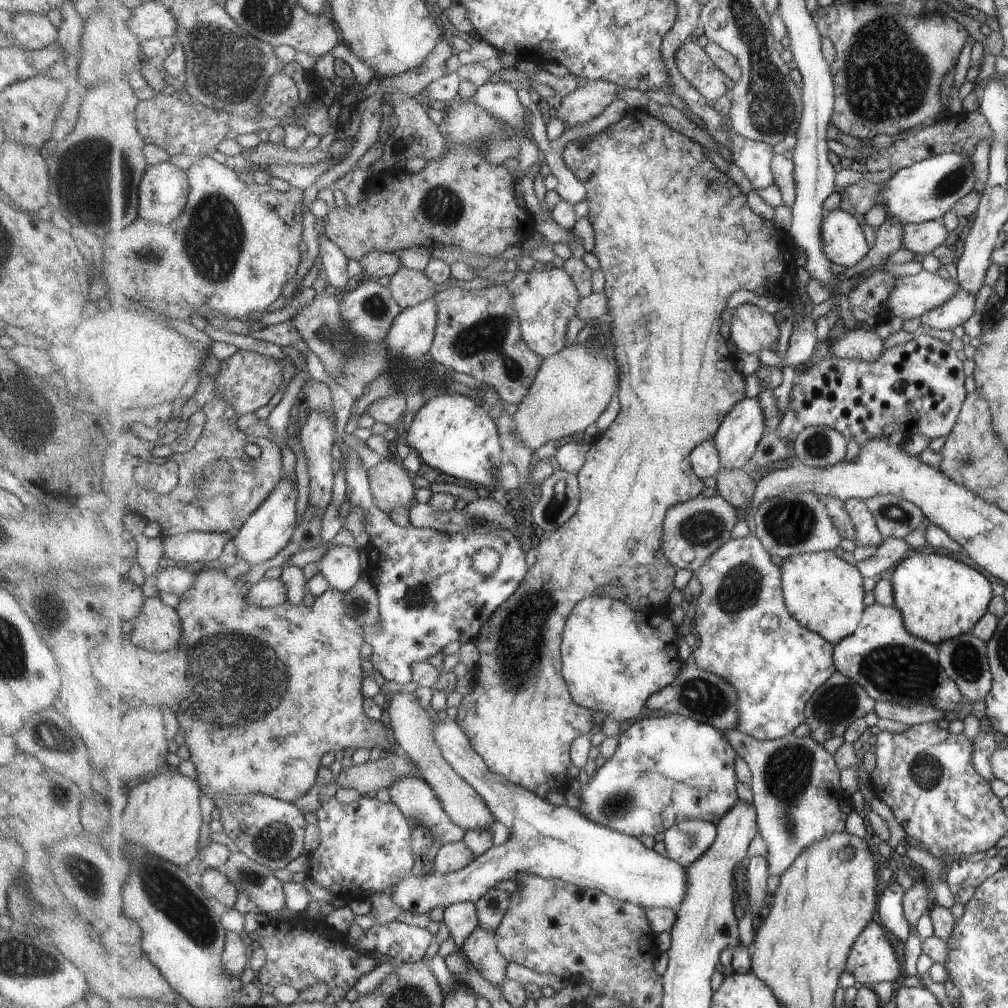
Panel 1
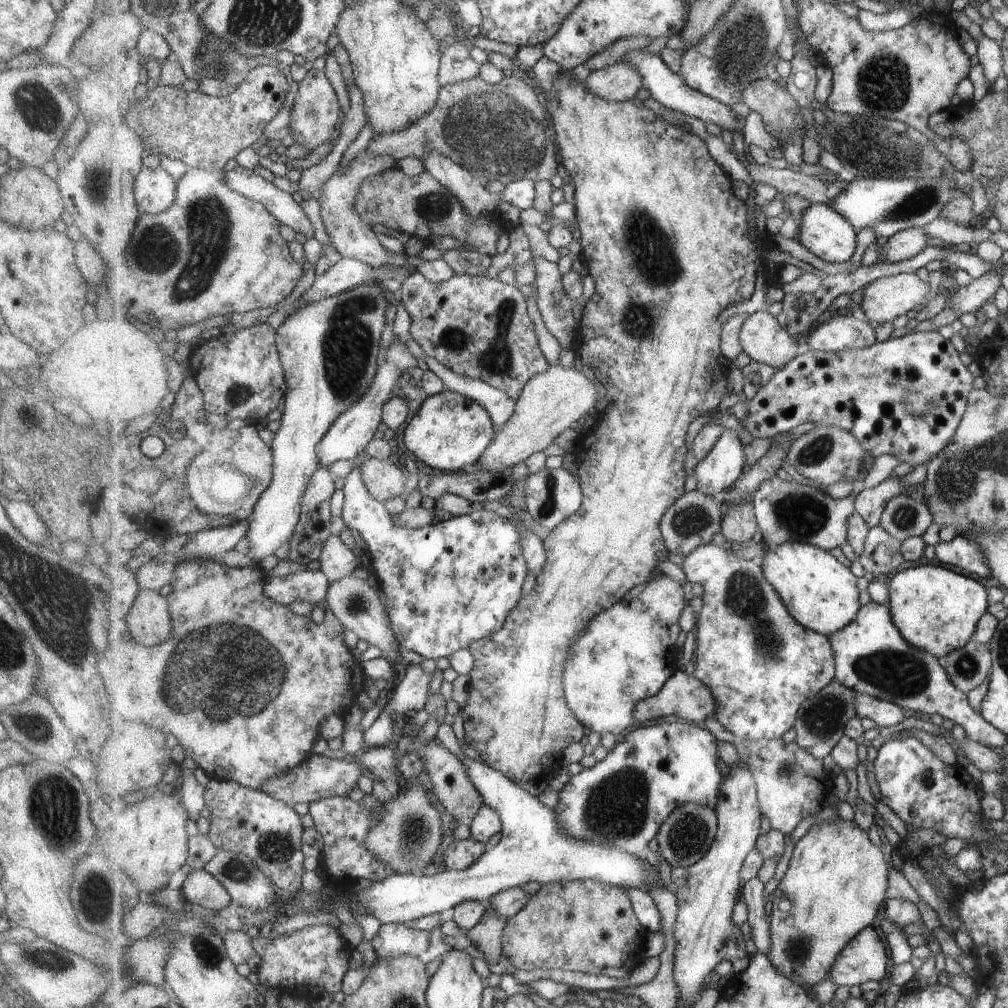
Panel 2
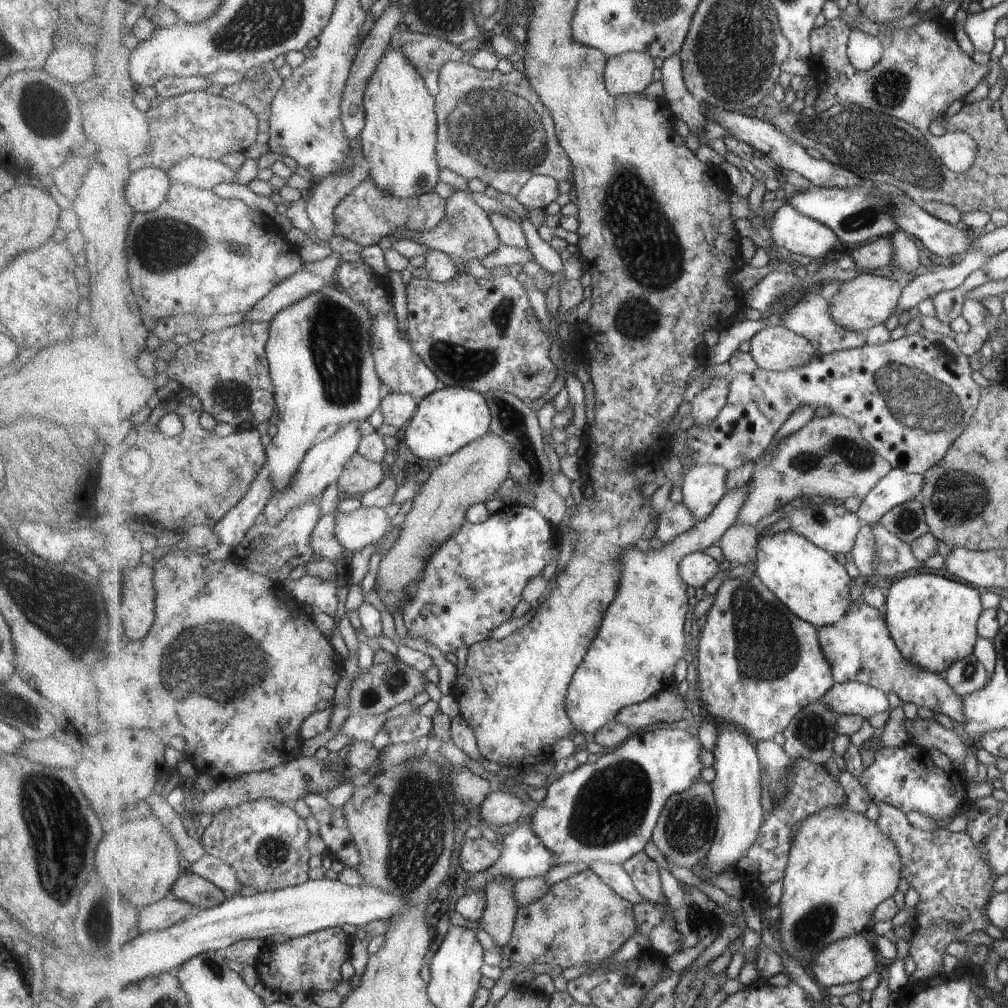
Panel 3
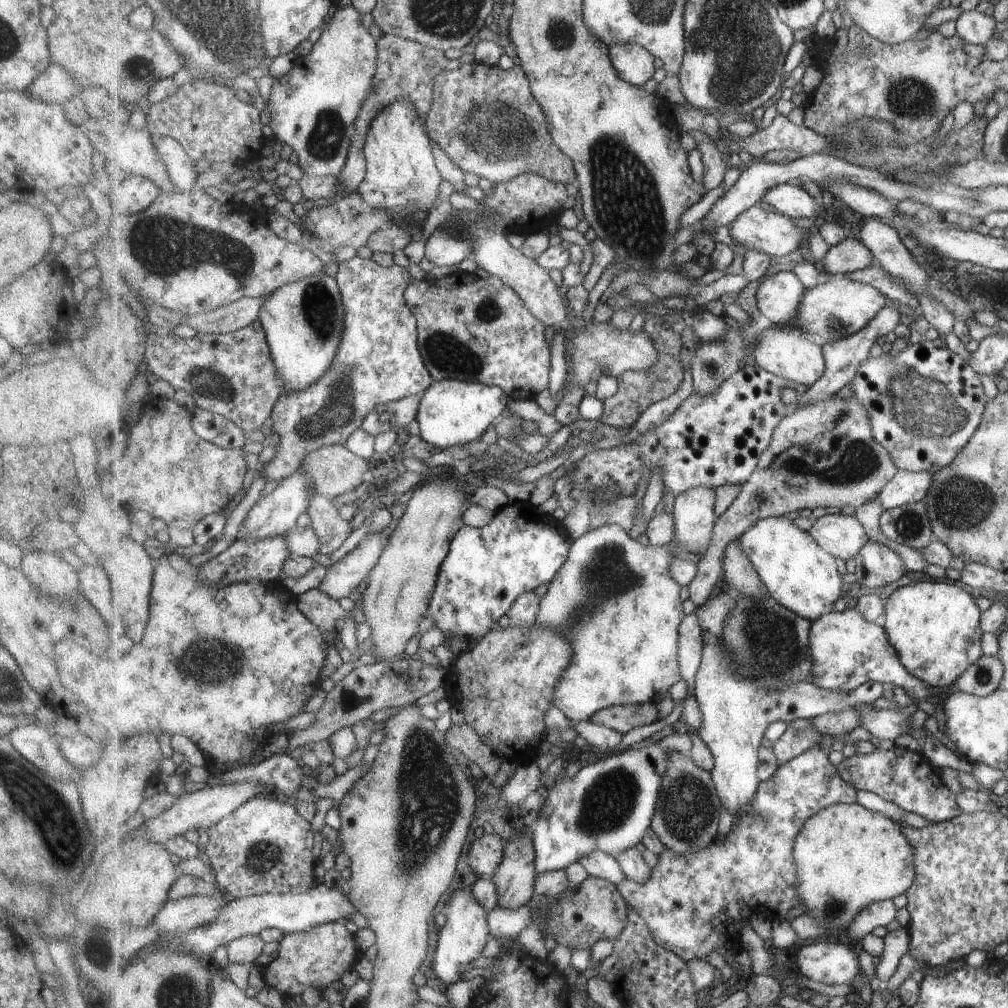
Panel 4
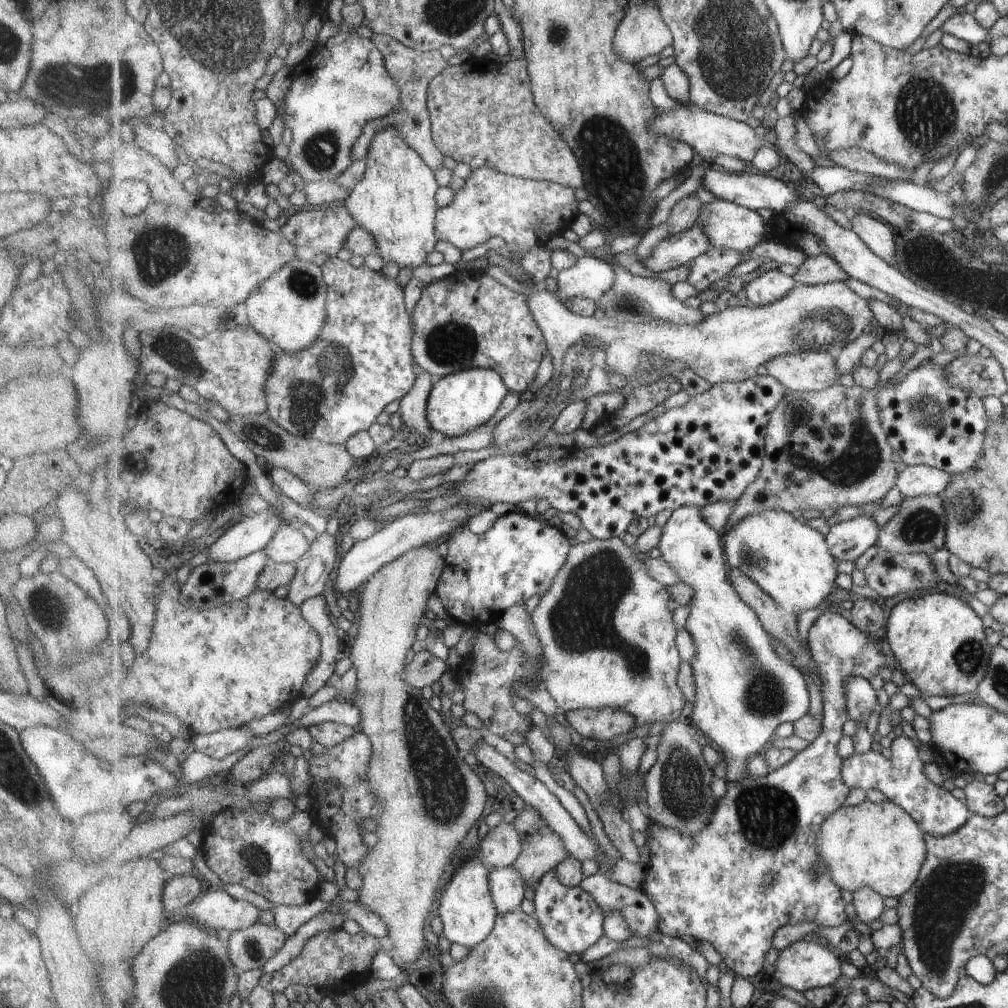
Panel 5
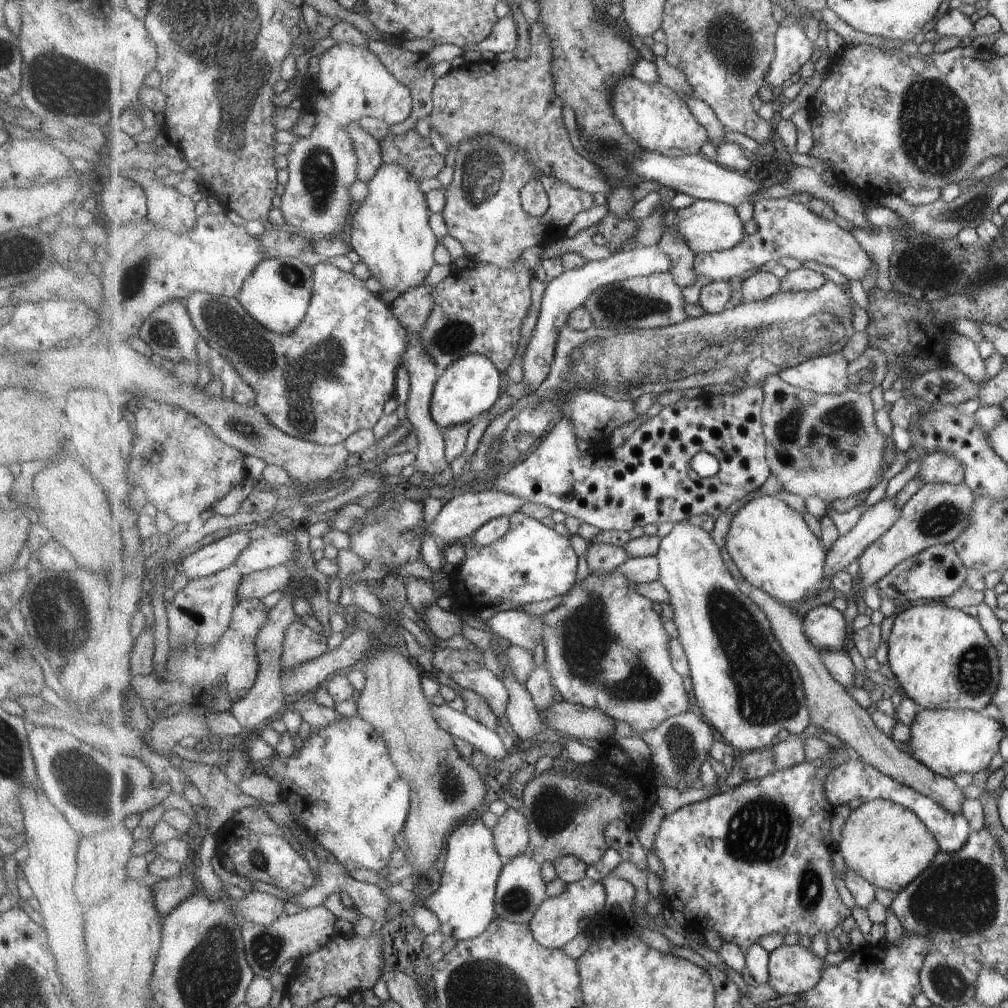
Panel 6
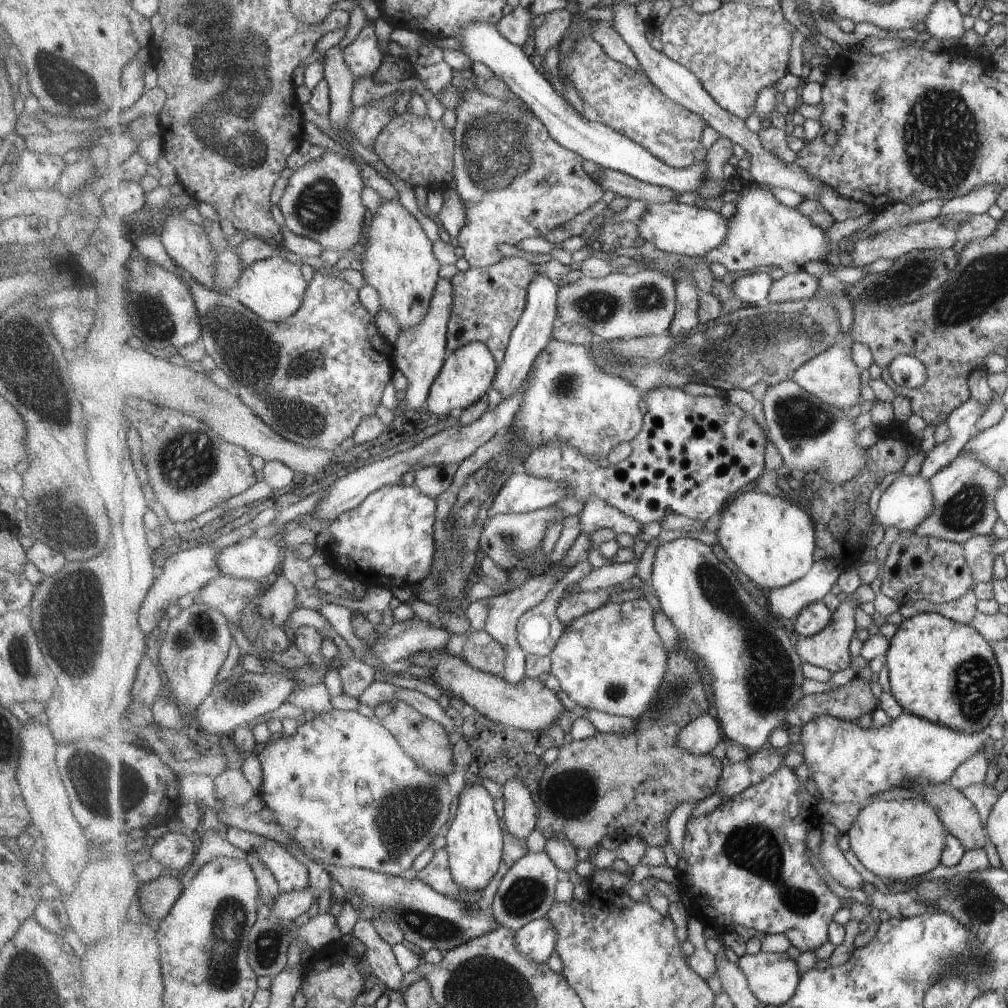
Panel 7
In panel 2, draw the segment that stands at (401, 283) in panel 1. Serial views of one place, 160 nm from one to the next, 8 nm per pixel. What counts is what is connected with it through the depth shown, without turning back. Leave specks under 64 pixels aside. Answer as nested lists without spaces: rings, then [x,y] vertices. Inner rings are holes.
[[[367,150],[357,154],[357,157],[351,160],[349,164],[337,166],[335,174],[325,182],[325,186],[322,188],[323,197],[319,200],[320,213],[332,245],[343,257],[357,258],[361,262],[367,261],[375,268],[385,266],[403,267],[408,269],[412,275],[418,271],[418,266],[411,266],[406,262],[405,258],[409,257],[407,254],[391,252],[391,250],[387,250],[385,246],[382,246],[378,235],[371,230],[371,225],[364,222],[356,210],[356,199],[361,184],[368,177],[395,168],[395,166],[397,167],[397,160],[391,158],[391,156],[373,156]]]

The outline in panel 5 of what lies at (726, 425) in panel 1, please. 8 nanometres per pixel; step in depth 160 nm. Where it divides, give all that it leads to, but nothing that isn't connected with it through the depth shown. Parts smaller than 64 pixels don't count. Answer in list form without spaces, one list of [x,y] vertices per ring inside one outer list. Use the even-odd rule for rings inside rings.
[[[681,506],[672,513],[669,520],[663,526],[664,533],[662,534],[658,550],[661,552],[663,560],[666,560],[680,576],[681,585],[690,586],[695,589],[695,594],[688,604],[689,616],[684,624],[684,628],[689,631],[689,634],[693,637],[695,646],[697,647],[696,657],[692,660],[692,667],[694,668],[694,682],[696,684],[696,697],[694,704],[692,705],[691,722],[696,727],[700,734],[707,736],[712,740],[714,748],[718,750],[720,754],[723,754],[723,760],[727,764],[727,781],[739,782],[746,779],[747,775],[751,775],[751,770],[749,770],[749,764],[752,764],[750,756],[755,756],[759,753],[765,752],[765,746],[767,742],[771,742],[775,737],[775,730],[783,724],[783,722],[797,722],[801,720],[804,716],[809,714],[809,708],[811,708],[811,694],[809,694],[809,686],[805,682],[805,676],[801,669],[798,669],[795,665],[792,665],[779,654],[776,647],[776,642],[773,636],[769,634],[768,629],[764,627],[761,622],[760,616],[747,604],[741,595],[735,592],[735,587],[733,586],[732,580],[728,577],[730,574],[730,566],[728,565],[727,555],[725,554],[723,535],[717,532],[703,516],[703,512],[692,506]]]

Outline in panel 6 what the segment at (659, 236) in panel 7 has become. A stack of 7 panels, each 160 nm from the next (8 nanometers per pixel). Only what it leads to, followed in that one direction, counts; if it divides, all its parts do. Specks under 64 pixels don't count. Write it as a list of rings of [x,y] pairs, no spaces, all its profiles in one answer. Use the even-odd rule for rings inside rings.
[[[705,199],[695,200],[682,209],[670,208],[662,216],[662,235],[670,227],[674,227],[694,250],[695,254],[724,251],[737,246],[747,236],[745,224],[739,218],[733,205]]]

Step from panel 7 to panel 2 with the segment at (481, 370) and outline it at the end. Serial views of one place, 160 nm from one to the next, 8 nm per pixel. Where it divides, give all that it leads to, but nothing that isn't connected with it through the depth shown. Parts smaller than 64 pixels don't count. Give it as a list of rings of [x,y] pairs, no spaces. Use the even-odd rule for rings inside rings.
[[[445,391],[443,393],[427,397],[418,412],[409,422],[403,434],[405,447],[413,455],[434,469],[437,473],[469,474],[479,471],[481,458],[489,450],[496,435],[498,426],[494,424],[492,417],[483,405],[470,400],[468,397],[457,392]]]

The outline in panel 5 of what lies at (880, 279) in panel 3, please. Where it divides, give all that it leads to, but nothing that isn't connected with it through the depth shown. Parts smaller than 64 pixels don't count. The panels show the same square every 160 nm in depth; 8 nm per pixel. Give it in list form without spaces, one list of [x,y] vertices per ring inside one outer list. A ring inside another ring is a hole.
[[[836,281],[826,284],[819,285],[798,285],[795,290],[791,290],[789,295],[785,296],[783,300],[777,300],[775,304],[767,304],[767,306],[738,306],[738,307],[727,307],[724,311],[719,311],[714,315],[705,317],[699,324],[696,325],[676,325],[673,323],[659,322],[658,325],[645,325],[643,323],[624,323],[619,319],[612,319],[611,317],[604,316],[602,318],[586,317],[585,315],[574,313],[565,302],[561,300],[561,296],[558,293],[545,289],[534,288],[532,292],[524,291],[525,296],[528,296],[528,304],[532,309],[533,316],[536,317],[536,321],[540,324],[541,330],[544,332],[546,344],[548,346],[547,353],[551,356],[553,362],[553,374],[549,381],[541,387],[538,392],[533,396],[523,397],[516,407],[507,414],[502,420],[500,420],[492,430],[494,436],[495,447],[492,449],[492,454],[501,455],[501,451],[505,450],[509,455],[522,455],[529,453],[545,438],[545,434],[552,430],[553,424],[556,423],[557,417],[575,401],[588,401],[594,396],[603,393],[621,393],[628,397],[637,387],[643,385],[655,384],[656,382],[662,382],[664,378],[681,376],[681,372],[685,372],[685,368],[688,368],[692,373],[698,377],[708,381],[711,385],[722,383],[725,381],[740,383],[746,381],[751,377],[759,374],[765,364],[781,355],[790,355],[803,351],[827,351],[828,353],[840,354],[842,350],[853,341],[856,341],[863,333],[866,332],[873,319],[876,318],[875,313],[872,309],[872,302],[861,298],[847,287],[844,281]]]

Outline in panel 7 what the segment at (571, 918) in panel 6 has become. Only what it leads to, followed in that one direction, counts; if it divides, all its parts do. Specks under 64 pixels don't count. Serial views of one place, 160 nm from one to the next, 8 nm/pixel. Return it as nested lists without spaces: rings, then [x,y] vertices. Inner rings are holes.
[[[546,917],[527,924],[516,932],[516,948],[536,964],[547,965],[551,954],[556,952],[559,932]]]

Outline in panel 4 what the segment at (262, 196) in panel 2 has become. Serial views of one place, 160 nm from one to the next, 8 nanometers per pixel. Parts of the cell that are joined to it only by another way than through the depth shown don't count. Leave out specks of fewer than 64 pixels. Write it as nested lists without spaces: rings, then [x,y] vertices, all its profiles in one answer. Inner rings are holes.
[[[152,136],[152,138],[175,188],[181,193],[191,191],[199,175],[195,170],[195,160],[187,155],[185,148],[175,138],[169,136],[161,136],[161,138]]]

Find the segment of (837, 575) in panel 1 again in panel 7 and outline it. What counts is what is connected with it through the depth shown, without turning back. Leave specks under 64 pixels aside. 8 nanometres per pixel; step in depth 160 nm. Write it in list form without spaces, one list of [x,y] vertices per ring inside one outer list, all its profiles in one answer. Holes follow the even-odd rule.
[[[753,489],[751,492],[737,496],[720,516],[720,527],[716,532],[719,544],[731,561],[737,564],[739,571],[756,583],[765,593],[787,588],[789,584],[796,583],[797,580],[808,575],[817,562],[816,522],[801,506],[797,506],[781,496],[771,496],[765,492],[761,494]]]

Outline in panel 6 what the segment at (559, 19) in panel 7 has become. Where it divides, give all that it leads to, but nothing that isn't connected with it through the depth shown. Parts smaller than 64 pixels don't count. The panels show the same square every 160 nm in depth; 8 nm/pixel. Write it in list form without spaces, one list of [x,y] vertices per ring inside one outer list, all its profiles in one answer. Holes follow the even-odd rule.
[[[541,21],[529,23],[531,38],[531,50],[528,58],[522,60],[509,60],[501,63],[497,60],[489,62],[478,61],[476,63],[463,64],[458,69],[449,70],[442,77],[436,80],[433,87],[434,111],[430,119],[431,126],[441,134],[445,144],[452,146],[455,150],[460,149],[460,144],[467,139],[480,139],[481,135],[497,135],[498,139],[503,139],[506,143],[511,143],[517,147],[528,159],[546,175],[553,175],[563,182],[573,185],[576,189],[581,189],[590,193],[610,194],[612,184],[602,169],[601,165],[594,163],[591,158],[583,158],[571,144],[569,132],[565,128],[565,118],[563,118],[562,98],[556,91],[556,80],[553,72],[554,52],[552,40],[548,33],[548,28]]]

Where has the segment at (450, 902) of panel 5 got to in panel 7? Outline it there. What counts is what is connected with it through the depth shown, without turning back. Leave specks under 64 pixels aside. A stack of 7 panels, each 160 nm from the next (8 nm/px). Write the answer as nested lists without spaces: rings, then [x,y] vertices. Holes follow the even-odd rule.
[[[467,783],[459,795],[456,818],[445,835],[453,879],[466,891],[485,890],[504,861],[504,821],[495,812],[495,798],[481,783]]]

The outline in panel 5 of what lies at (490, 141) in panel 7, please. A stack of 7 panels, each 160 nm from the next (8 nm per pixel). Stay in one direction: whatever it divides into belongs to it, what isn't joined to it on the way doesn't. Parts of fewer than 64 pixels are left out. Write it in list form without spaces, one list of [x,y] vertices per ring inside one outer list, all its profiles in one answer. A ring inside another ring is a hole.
[[[493,163],[472,170],[471,176],[464,180],[464,186],[456,191],[455,200],[449,206],[440,208],[436,217],[437,240],[447,242],[456,250],[471,250],[485,244],[489,238],[502,238],[508,245],[513,258],[501,260],[493,257],[503,267],[510,266],[508,274],[519,283],[529,284],[530,276],[521,266],[524,256],[536,245],[542,245],[555,234],[570,235],[571,224],[578,216],[579,200],[573,188],[535,181],[525,177],[511,176],[499,172]]]

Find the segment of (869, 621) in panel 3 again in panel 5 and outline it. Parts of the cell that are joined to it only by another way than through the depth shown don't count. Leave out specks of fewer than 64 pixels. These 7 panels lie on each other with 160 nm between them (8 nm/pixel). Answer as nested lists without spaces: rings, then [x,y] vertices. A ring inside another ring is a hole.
[[[825,611],[823,614],[819,615],[809,629],[807,641],[817,661],[818,669],[822,674],[822,682],[819,683],[821,692],[823,692],[824,716],[822,720],[822,733],[809,744],[807,748],[800,751],[791,762],[770,772],[767,776],[757,778],[751,774],[747,775],[746,779],[739,782],[727,781],[727,790],[724,797],[718,801],[710,821],[698,834],[686,835],[686,832],[683,832],[680,828],[663,826],[662,824],[653,822],[653,820],[651,820],[651,823],[645,831],[647,832],[649,855],[651,857],[645,866],[645,876],[641,882],[640,888],[655,903],[660,918],[659,929],[670,937],[678,937],[683,934],[683,936],[691,936],[691,938],[695,940],[699,939],[711,942],[723,955],[724,963],[733,970],[735,977],[749,976],[749,978],[751,978],[751,976],[759,974],[759,972],[765,968],[765,954],[771,950],[773,936],[775,936],[775,932],[777,932],[781,926],[799,924],[799,922],[814,922],[820,926],[841,926],[841,924],[847,922],[845,900],[843,900],[841,888],[832,879],[830,868],[820,855],[817,839],[823,823],[843,806],[845,798],[849,796],[850,788],[842,779],[844,759],[837,754],[837,744],[839,744],[839,740],[845,736],[845,734],[843,734],[843,724],[849,719],[848,702],[844,686],[847,684],[848,680],[853,677],[863,677],[871,680],[881,672],[881,668],[886,667],[885,657],[887,654],[881,652],[881,648],[879,648],[879,643],[876,643],[876,639],[877,638],[875,638],[873,642],[869,636],[861,632],[861,629],[857,628],[857,625],[850,620],[849,615],[846,613]]]

